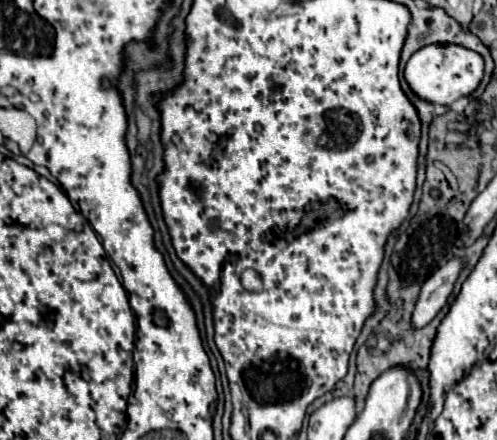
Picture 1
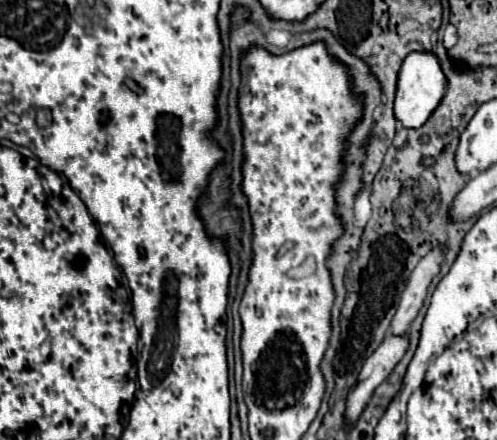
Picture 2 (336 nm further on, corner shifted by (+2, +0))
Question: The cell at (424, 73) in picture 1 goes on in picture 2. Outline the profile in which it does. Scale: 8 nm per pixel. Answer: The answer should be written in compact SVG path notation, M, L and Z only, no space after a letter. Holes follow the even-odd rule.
M411 52L405 62L403 68L399 70L399 80L397 80L397 92L395 92L395 118L405 126L405 128L421 128L429 116L433 114L433 110L439 106L443 94L445 94L445 74L441 72L439 60L435 58L435 54L425 54L425 52Z

